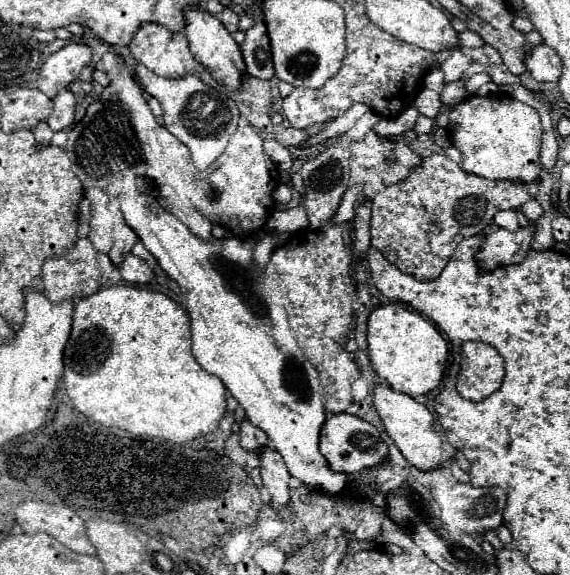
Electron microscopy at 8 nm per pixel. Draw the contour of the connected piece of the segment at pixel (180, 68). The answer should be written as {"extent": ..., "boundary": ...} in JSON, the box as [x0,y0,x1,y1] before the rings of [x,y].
{"extent":[130,23,200,77],"boundary":[[[144,23],[140,25],[140,29],[134,33],[132,41],[130,41],[130,53],[132,57],[142,63],[144,67],[148,67],[152,73],[156,75],[162,75],[162,77],[184,77],[184,75],[194,75],[198,73],[198,67],[200,63],[196,61],[196,57],[190,53],[188,49],[188,39],[182,31],[174,33],[158,23]]]}

